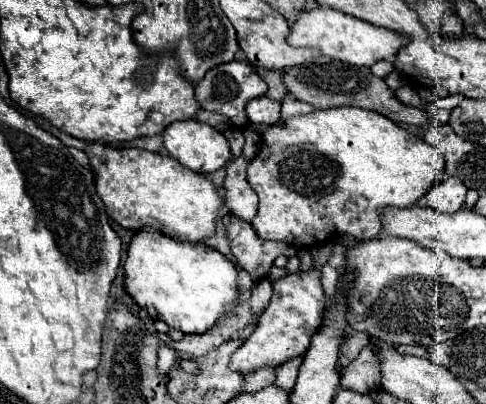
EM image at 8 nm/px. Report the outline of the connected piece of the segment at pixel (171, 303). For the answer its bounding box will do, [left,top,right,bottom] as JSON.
[124,228,238,334]

